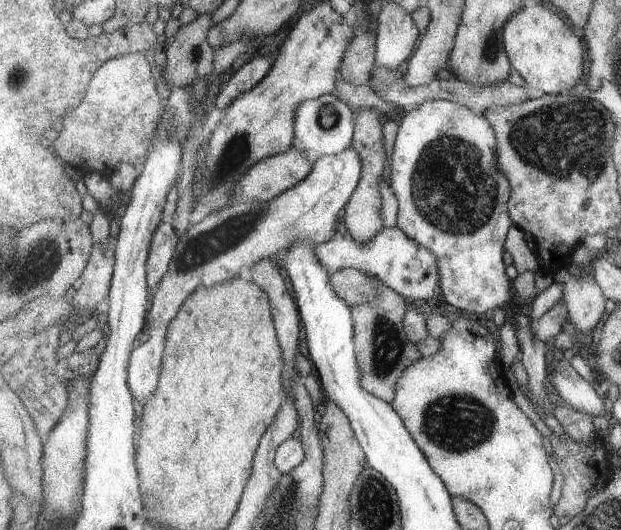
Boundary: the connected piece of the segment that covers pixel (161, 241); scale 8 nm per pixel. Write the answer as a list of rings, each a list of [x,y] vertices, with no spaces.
[[[169,219],[157,227],[151,239],[151,249],[149,249],[149,259],[147,259],[147,281],[151,292],[157,290],[161,279],[169,270],[177,245],[180,243],[179,239]]]

